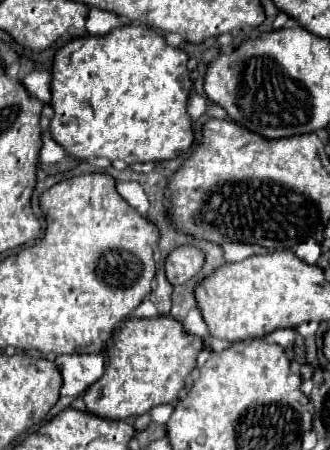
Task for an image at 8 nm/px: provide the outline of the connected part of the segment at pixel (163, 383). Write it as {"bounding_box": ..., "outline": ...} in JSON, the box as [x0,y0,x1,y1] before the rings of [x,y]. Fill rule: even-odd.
{"bounding_box":[83,315,203,421],"outline":[[[169,315],[153,319],[131,317],[111,339],[113,345],[105,349],[105,373],[87,387],[83,401],[85,411],[117,421],[143,415],[161,403],[175,403],[185,389],[185,377],[195,369],[197,353],[203,349],[203,341],[195,335],[185,335],[181,323]]]}

